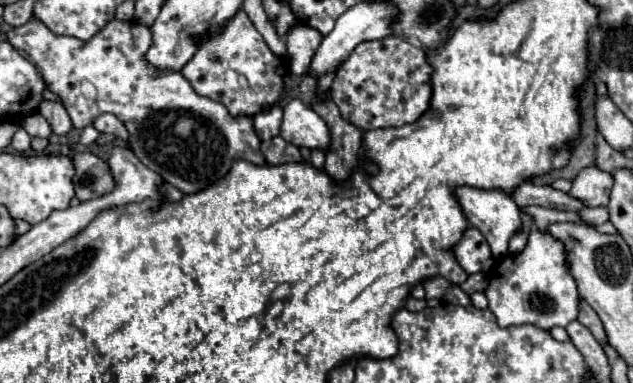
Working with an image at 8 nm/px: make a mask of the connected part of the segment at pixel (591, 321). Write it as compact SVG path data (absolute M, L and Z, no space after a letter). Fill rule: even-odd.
M580 300L580 312L578 312L578 322L582 322L598 342L606 342L606 332L602 328L602 322L598 318L598 314L584 302Z

